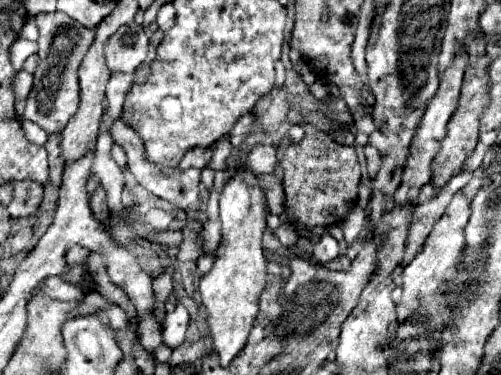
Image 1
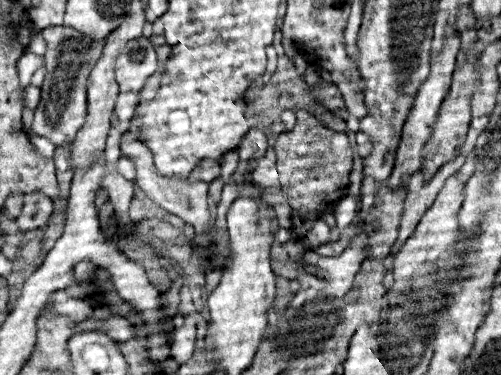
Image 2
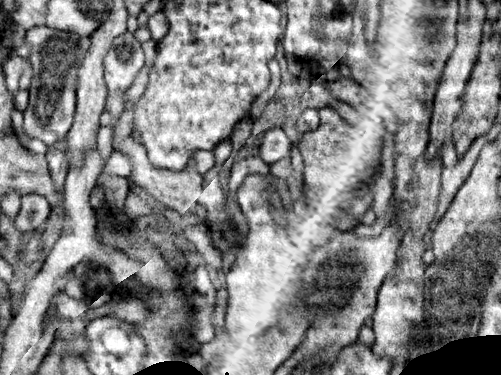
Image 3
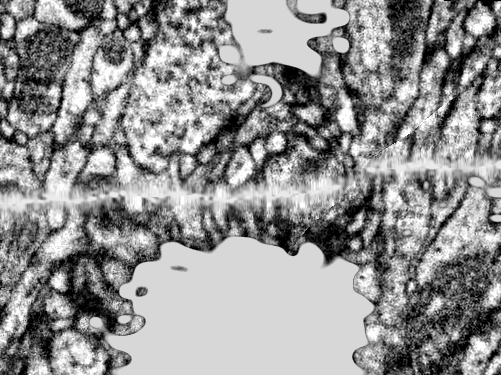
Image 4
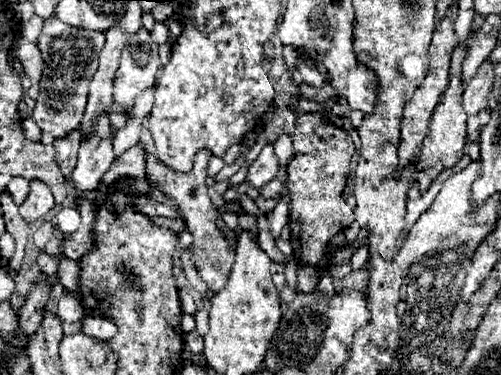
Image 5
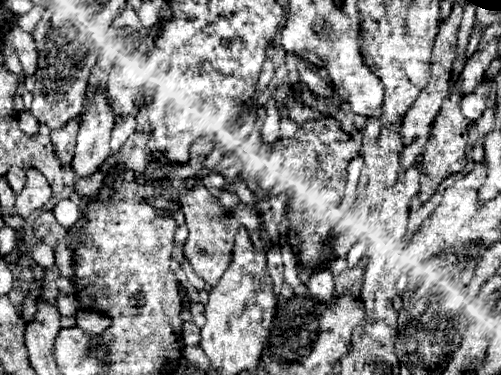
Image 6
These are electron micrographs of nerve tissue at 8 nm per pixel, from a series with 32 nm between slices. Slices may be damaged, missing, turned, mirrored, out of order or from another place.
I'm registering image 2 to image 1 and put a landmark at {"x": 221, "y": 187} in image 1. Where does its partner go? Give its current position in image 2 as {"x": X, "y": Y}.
{"x": 229, "y": 201}

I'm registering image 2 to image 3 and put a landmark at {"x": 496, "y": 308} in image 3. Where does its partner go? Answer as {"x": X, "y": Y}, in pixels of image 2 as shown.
{"x": 452, "y": 337}

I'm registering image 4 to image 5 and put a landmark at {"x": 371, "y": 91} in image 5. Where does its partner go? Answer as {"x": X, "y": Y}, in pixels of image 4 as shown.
{"x": 362, "y": 112}

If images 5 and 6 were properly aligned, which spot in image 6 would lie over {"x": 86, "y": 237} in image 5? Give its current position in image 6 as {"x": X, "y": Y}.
{"x": 83, "y": 230}

